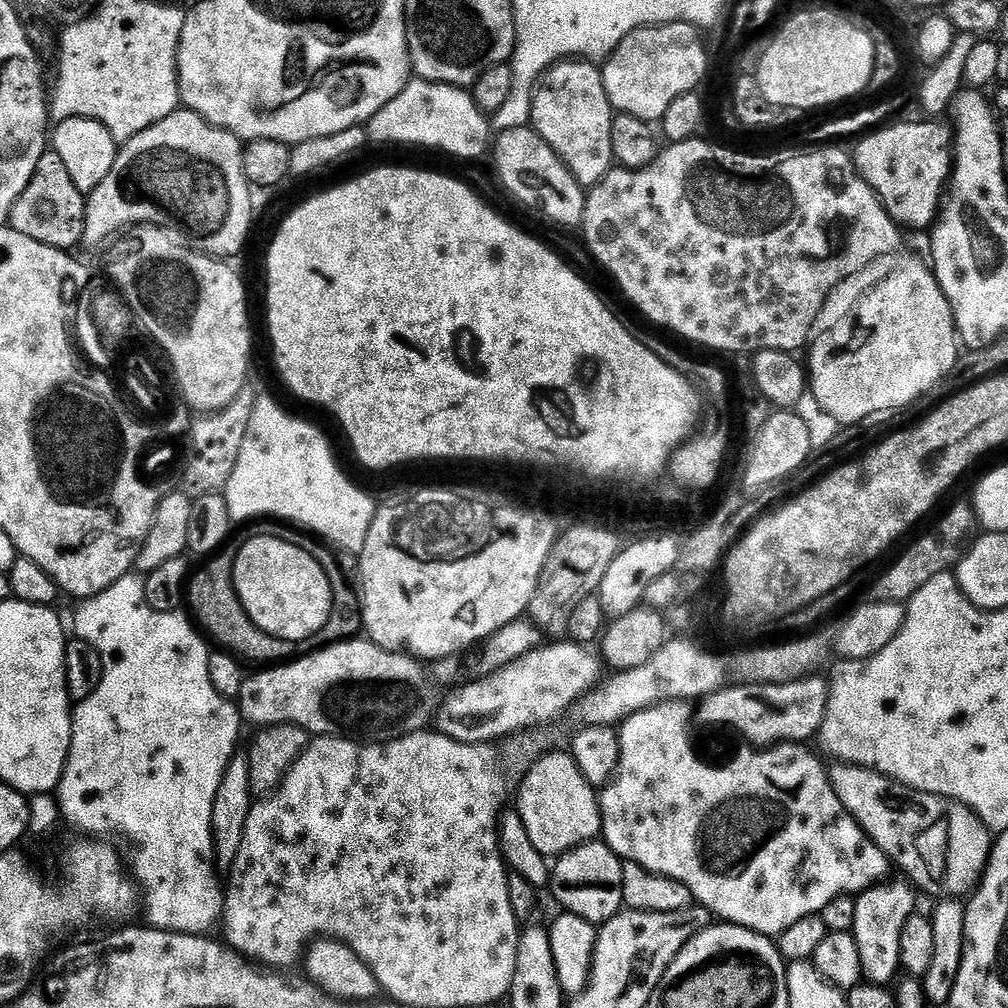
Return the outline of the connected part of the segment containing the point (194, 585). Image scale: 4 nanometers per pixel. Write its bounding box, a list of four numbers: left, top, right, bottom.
[186,542,294,666]

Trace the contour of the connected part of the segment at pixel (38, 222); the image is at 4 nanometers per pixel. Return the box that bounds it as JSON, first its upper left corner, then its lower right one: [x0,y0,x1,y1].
[8,151,86,250]

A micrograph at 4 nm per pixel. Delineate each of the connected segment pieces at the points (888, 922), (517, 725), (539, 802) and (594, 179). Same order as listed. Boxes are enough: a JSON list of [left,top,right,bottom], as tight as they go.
[[851,882,917,986],[434,642,602,744],[514,751,601,858],[531,58,614,188]]

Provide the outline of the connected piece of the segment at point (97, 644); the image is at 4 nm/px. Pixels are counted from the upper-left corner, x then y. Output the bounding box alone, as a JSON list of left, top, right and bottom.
[55,574,242,934]

